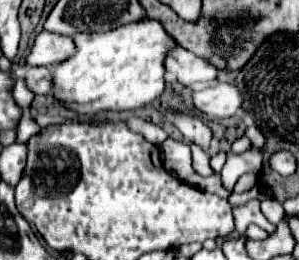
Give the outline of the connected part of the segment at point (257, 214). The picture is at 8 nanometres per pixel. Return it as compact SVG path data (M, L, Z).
M249 202L247 206L241 206L241 208L233 208L233 216L235 216L235 230L237 234L243 234L247 230L249 224L257 224L259 228L267 230L269 234L275 232L275 224L271 224L261 208L259 208L259 202Z

